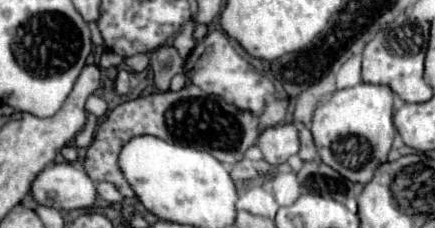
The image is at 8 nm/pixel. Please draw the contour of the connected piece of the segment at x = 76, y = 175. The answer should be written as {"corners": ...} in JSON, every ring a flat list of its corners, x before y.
{"corners":[[53,163,45,167,33,181,31,193,39,205,59,211,89,209,99,197,93,179,83,169,73,167,73,163]]}

